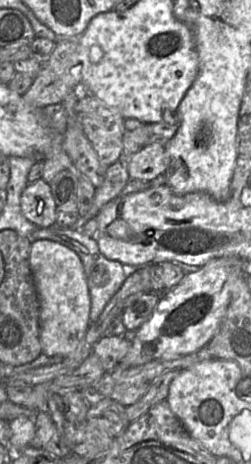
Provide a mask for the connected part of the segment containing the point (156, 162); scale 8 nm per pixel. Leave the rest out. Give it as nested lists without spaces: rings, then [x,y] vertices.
[[[144,146],[128,158],[127,170],[131,180],[151,181],[163,175],[166,170],[165,146]]]

